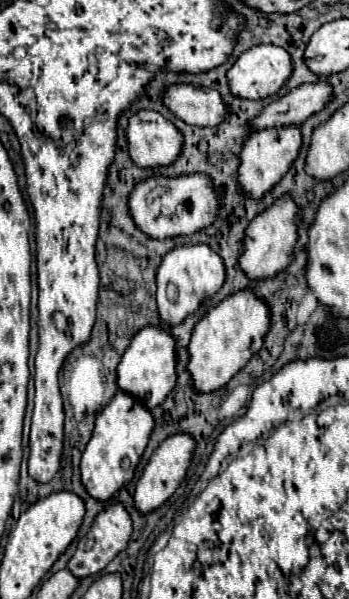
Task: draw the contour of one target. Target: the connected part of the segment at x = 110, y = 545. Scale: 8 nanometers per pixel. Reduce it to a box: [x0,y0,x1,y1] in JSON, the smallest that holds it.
[67,502,133,578]

